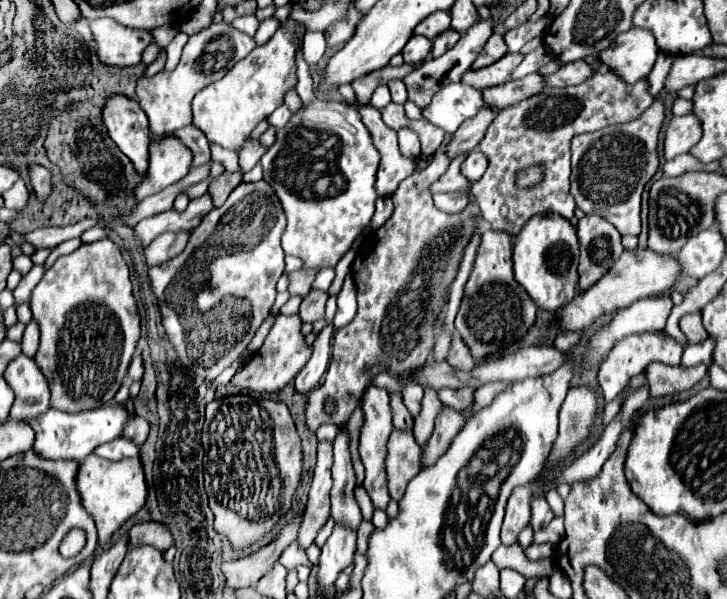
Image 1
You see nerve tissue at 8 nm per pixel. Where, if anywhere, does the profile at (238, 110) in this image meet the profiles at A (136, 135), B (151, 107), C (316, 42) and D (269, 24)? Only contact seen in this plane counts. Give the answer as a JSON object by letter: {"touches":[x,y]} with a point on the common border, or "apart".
{"A":"apart","B":{"touches":[215,81]},"C":{"touches":[302,40]},"D":{"touches":[271,35]}}

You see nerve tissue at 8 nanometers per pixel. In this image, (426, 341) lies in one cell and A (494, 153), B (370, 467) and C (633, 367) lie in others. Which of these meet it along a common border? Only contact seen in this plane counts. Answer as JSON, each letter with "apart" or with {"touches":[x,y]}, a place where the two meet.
{"A":{"touches":[479,211]},"B":{"touches":[362,393]},"C":"apart"}

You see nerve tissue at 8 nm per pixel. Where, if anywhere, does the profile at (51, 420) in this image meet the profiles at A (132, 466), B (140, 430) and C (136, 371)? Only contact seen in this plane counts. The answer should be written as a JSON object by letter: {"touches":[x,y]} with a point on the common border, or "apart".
{"A":{"touches":[87,456]},"B":{"touches":[125,426]},"C":"apart"}

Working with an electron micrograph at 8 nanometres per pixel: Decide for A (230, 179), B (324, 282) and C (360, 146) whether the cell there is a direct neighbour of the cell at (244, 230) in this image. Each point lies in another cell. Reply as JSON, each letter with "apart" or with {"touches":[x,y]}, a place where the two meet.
{"A":{"touches":[227,195]},"B":"apart","C":{"touches":[283,212]}}

